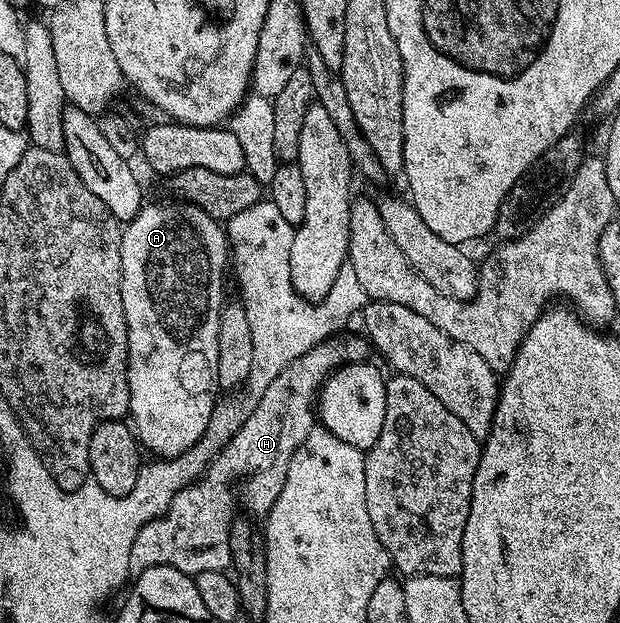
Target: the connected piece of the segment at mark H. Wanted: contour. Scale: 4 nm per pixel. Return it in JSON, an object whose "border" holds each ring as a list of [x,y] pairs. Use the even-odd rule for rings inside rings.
{"border":[[[364,335],[337,339],[325,340],[307,350],[307,354],[295,358],[295,362],[263,390],[263,398],[259,398],[247,422],[243,422],[225,449],[213,457],[204,476],[179,490],[164,514],[147,522],[143,530],[135,534],[129,559],[134,573],[151,566],[171,566],[195,578],[207,570],[224,572],[230,567],[231,526],[239,512],[237,487],[241,479],[245,479],[241,484],[241,496],[250,508],[248,511],[257,518],[268,516],[279,490],[283,490],[283,482],[287,482],[287,470],[291,458],[295,458],[295,450],[303,446],[315,426],[315,409],[325,379],[342,364],[362,363],[368,357],[365,355],[371,352],[371,345]]]}

